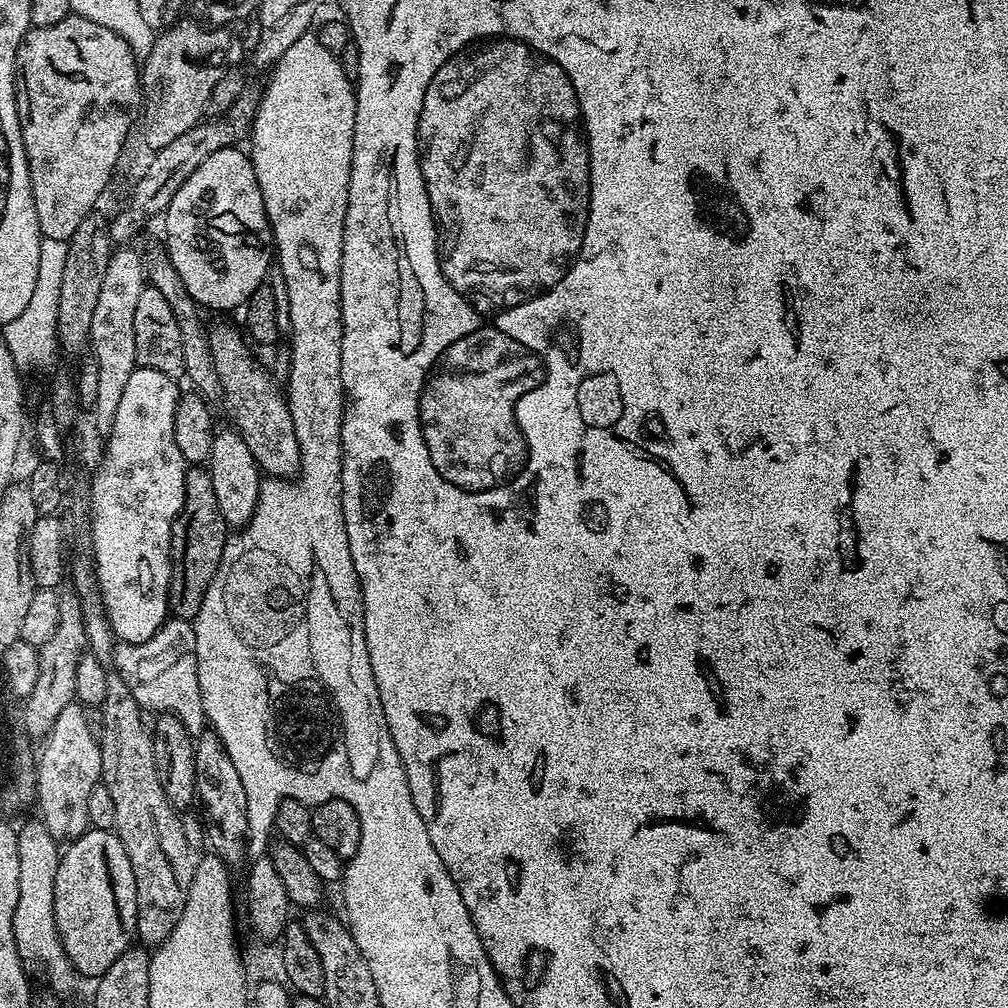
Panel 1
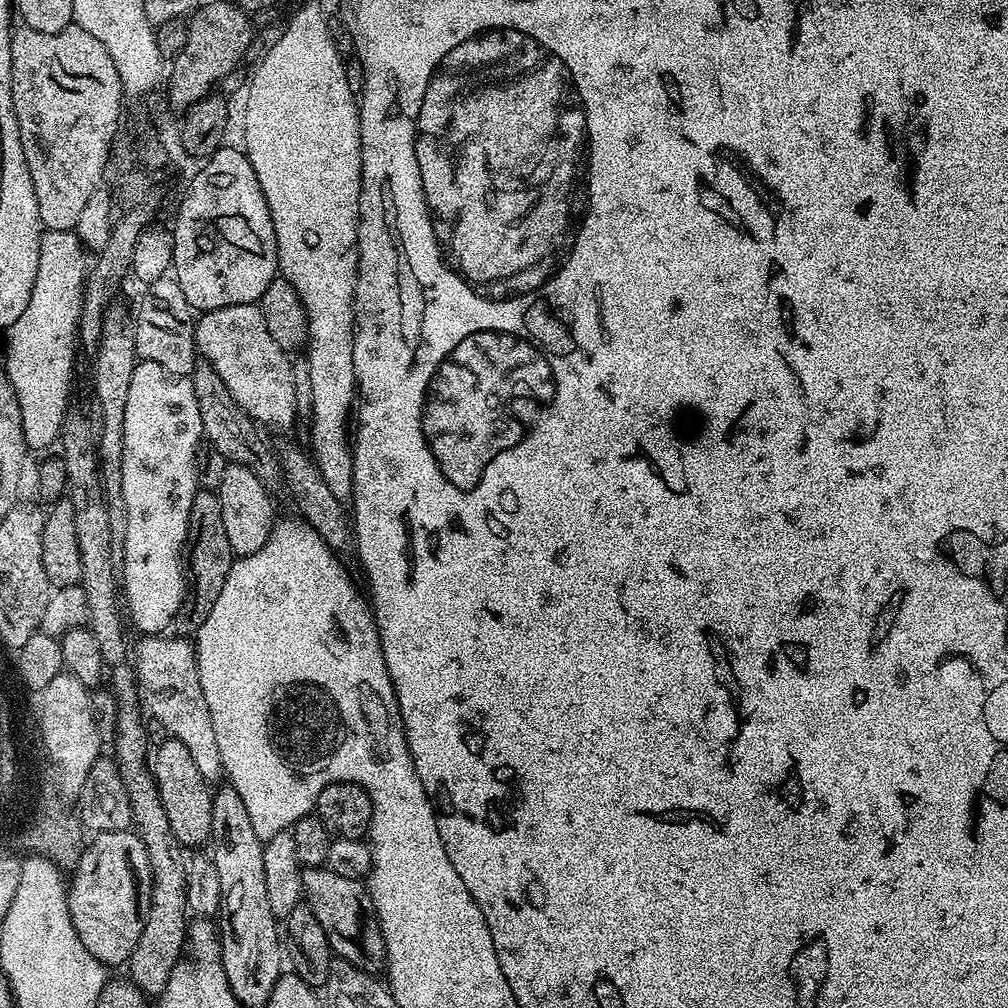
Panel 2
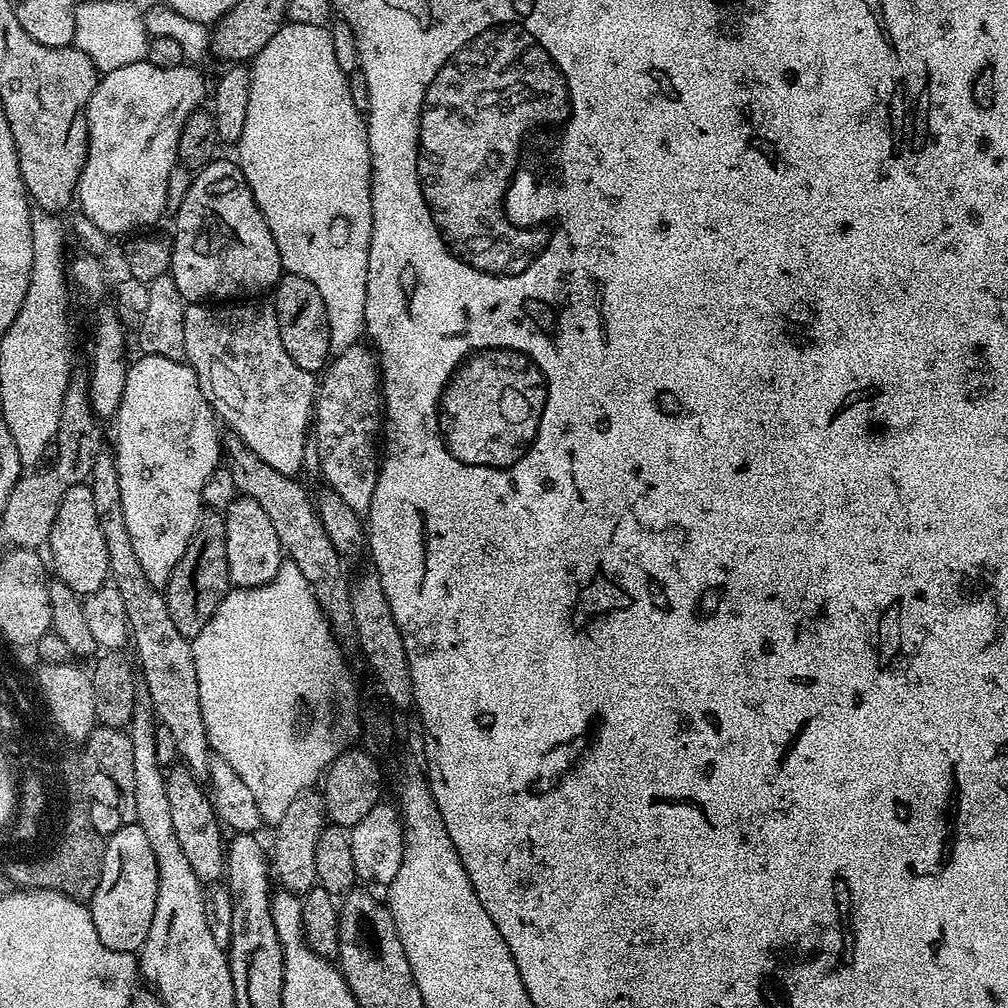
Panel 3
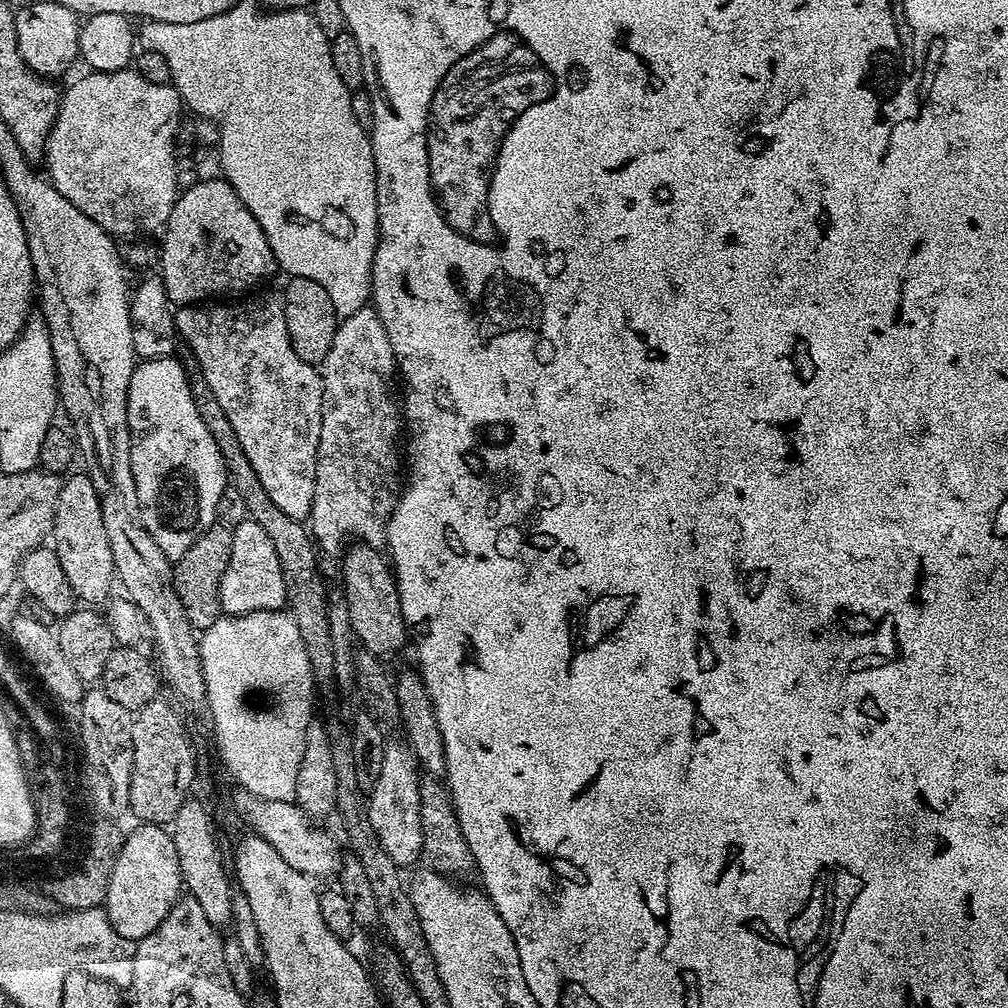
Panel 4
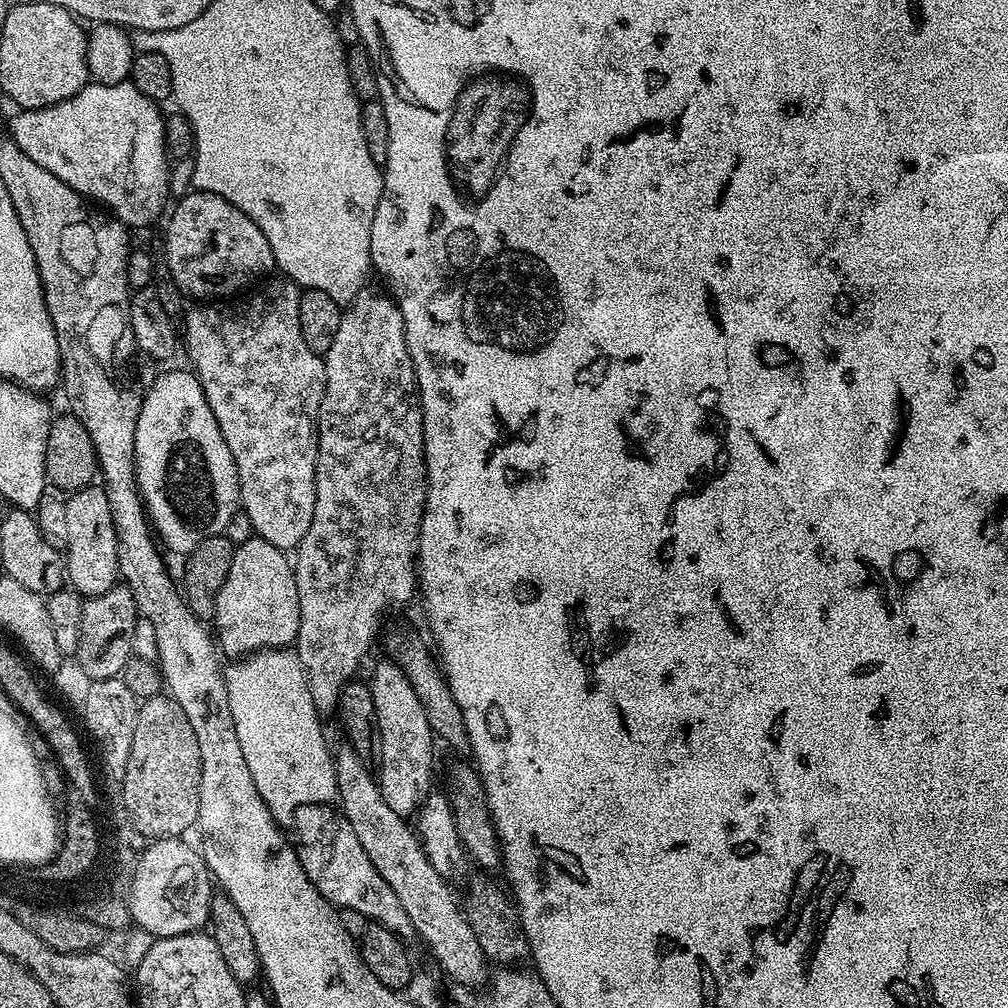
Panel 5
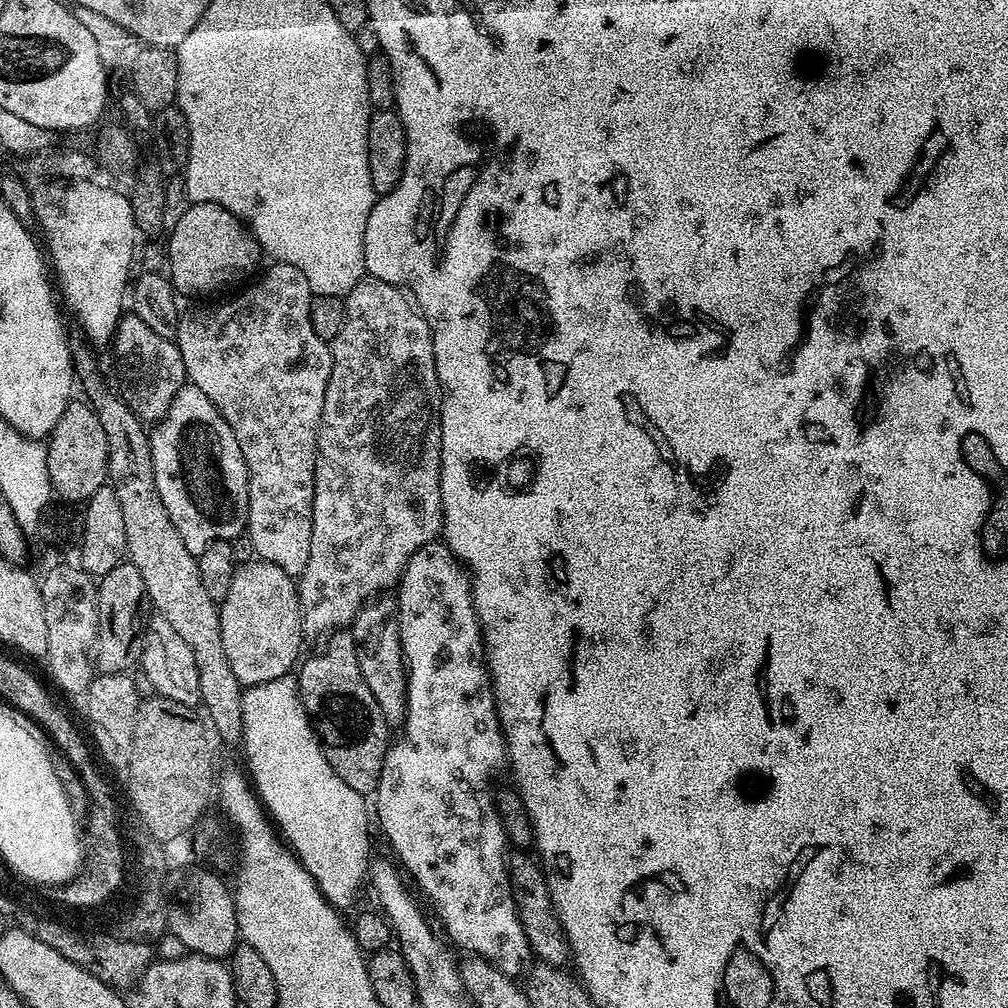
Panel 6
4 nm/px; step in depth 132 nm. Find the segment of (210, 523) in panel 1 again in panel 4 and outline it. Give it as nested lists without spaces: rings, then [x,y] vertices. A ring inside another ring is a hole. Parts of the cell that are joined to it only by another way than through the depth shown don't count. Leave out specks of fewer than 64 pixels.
[[[219,522],[207,528],[199,538],[182,554],[180,560],[175,561],[172,570],[172,585],[178,590],[178,602],[182,602],[182,610],[186,610],[186,618],[193,629],[203,630],[219,620],[220,587],[222,574],[226,574],[226,562],[230,562],[230,546],[232,545],[232,529]]]

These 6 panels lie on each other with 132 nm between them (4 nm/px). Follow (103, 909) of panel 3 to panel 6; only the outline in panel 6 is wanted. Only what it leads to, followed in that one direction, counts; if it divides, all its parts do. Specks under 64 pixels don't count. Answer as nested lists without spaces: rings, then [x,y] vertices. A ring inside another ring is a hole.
[[[197,871],[182,881],[174,892],[174,903],[167,909],[167,931],[173,932],[182,938],[185,949],[197,956],[208,956],[212,960],[224,960],[231,957],[232,952],[240,940],[238,918],[236,917],[236,898],[233,889],[225,883],[223,875],[215,876],[215,871]]]

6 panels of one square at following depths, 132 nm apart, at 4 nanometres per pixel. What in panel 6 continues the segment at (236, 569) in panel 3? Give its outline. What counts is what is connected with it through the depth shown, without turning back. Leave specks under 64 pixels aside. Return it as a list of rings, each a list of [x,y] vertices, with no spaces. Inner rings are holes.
[[[259,558],[239,565],[230,582],[230,590],[226,598],[219,601],[218,607],[222,650],[226,650],[226,659],[241,686],[282,678],[297,667],[301,659],[300,643],[305,643],[306,637],[300,617],[298,584],[286,574],[286,570]]]

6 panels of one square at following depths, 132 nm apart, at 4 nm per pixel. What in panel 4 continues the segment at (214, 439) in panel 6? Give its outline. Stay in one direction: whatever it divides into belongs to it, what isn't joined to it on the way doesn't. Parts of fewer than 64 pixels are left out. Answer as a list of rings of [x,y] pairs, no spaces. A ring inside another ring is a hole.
[[[163,356],[153,360],[140,360],[137,363],[136,369],[132,372],[132,377],[130,378],[126,414],[128,415],[128,429],[130,430],[130,466],[134,466],[134,486],[138,490],[138,502],[142,506],[144,525],[146,530],[150,530],[154,542],[158,542],[158,550],[162,550],[162,554],[166,554],[168,560],[175,562],[182,558],[182,554],[186,554],[186,550],[190,550],[190,546],[194,546],[196,539],[207,528],[217,523],[216,507],[222,499],[222,490],[229,487],[230,484],[227,466],[222,454],[219,453],[218,443],[214,442],[210,430],[206,428],[206,423],[199,416],[194,398],[191,396],[187,375],[184,373],[183,366],[178,359],[172,356]]]

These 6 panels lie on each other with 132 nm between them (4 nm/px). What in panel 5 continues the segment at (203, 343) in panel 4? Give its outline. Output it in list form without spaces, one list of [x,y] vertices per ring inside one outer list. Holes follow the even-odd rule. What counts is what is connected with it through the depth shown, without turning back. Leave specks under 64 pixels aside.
[[[279,278],[265,288],[257,287],[253,296],[241,295],[241,300],[231,302],[204,302],[189,308],[182,325],[182,344],[188,347],[188,356],[192,359],[191,371],[200,380],[202,390],[206,394],[206,402],[222,430],[222,438],[226,438],[226,446],[230,446],[230,454],[234,454],[234,462],[240,479],[240,503],[242,510],[250,518],[252,531],[261,536],[270,546],[281,550],[295,550],[300,547],[302,538],[306,538],[306,530],[310,530],[310,522],[314,518],[314,498],[316,497],[316,422],[320,415],[320,403],[324,397],[324,362],[321,353],[310,350],[306,346],[306,338],[302,338],[300,325],[300,293],[301,289],[293,280]]]

